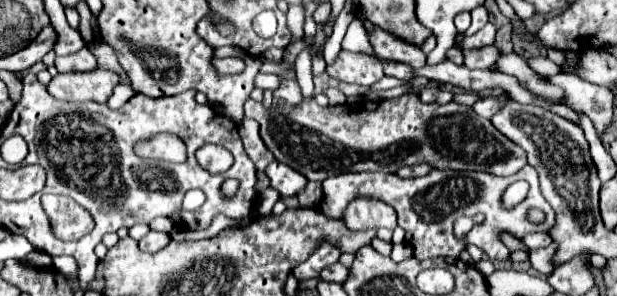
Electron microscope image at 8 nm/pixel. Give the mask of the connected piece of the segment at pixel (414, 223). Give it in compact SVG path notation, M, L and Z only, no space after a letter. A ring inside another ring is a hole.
M524 166L520 172L512 176L494 176L486 172L452 172L452 170L430 170L422 178L398 178L396 174L382 174L382 172L360 172L360 174L340 174L326 180L326 198L322 200L322 212L330 218L340 218L344 208L356 196L378 198L390 204L398 212L398 226L406 230L406 240L414 248L414 256L418 260L426 258L440 258L440 256L454 256L459 258L460 252L466 244L476 244L482 252L488 254L490 260L508 260L510 250L500 242L500 232L510 232L516 238L526 236L528 232L548 232L554 224L554 210L540 194L538 186L538 172L532 166ZM454 180L454 188L452 188ZM526 180L530 184L530 194L524 202L514 208L502 206L504 190L516 182ZM530 206L538 206L546 212L544 224L530 224L526 220L526 212ZM482 214L482 222L476 222L470 234L463 240L456 240L452 234L452 222L460 216L478 216Z

